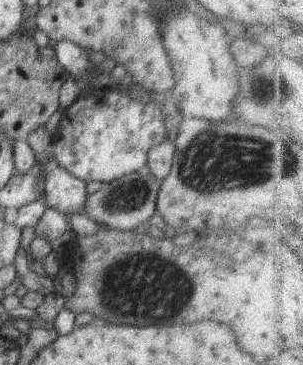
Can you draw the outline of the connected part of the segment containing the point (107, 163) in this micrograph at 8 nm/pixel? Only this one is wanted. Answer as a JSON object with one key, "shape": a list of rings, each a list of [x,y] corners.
{"shape":[[[102,91],[94,97],[78,99],[64,110],[52,144],[52,153],[57,165],[64,167],[82,182],[98,181],[108,184],[124,175],[139,172],[147,166],[148,151],[166,141],[166,127],[163,107],[155,101],[134,99],[123,91]]]}

